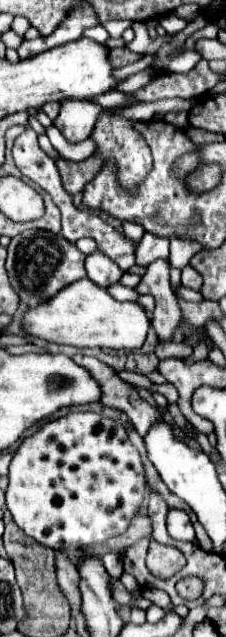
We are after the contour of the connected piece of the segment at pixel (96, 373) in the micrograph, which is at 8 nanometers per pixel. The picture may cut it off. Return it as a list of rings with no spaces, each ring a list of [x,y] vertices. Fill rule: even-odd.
[[[74,355],[74,363],[88,369],[88,373],[98,381],[100,391],[102,391],[100,403],[106,407],[116,407],[116,409],[124,411],[142,437],[150,431],[152,425],[156,425],[160,421],[162,411],[156,407],[150,407],[146,401],[142,401],[136,387],[120,381],[108,365],[100,363],[94,357],[84,357],[84,355]]]

